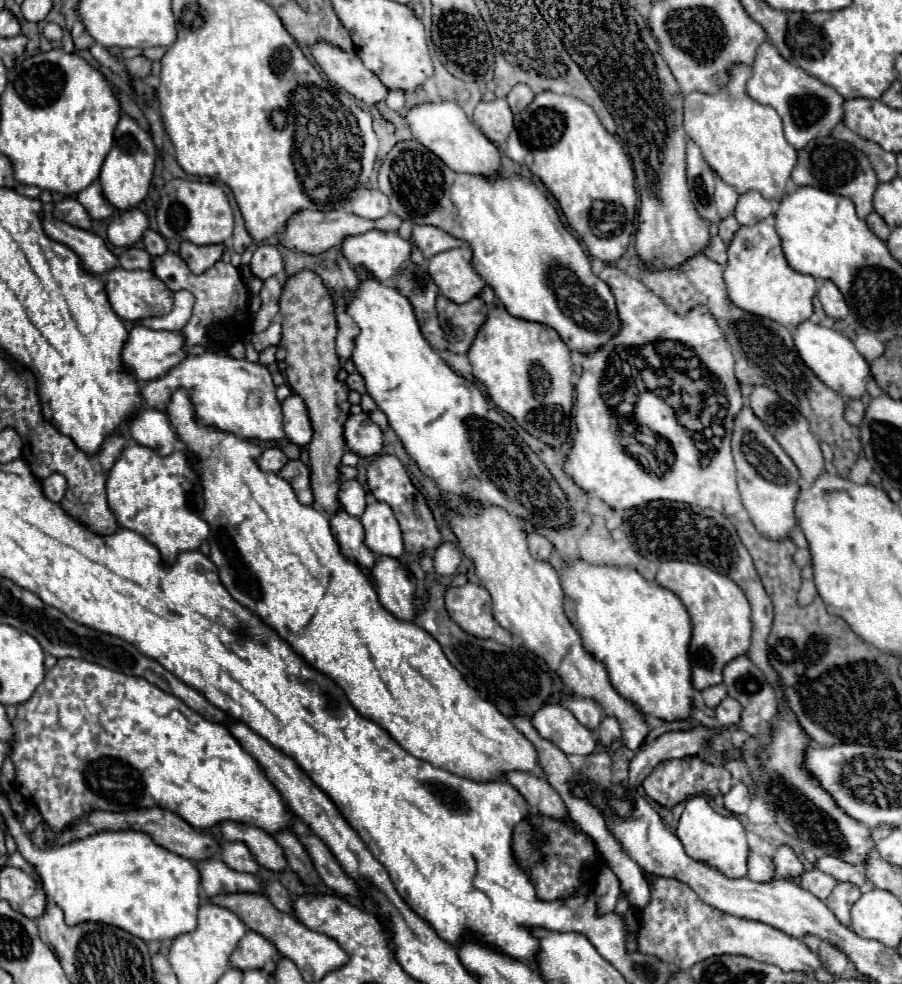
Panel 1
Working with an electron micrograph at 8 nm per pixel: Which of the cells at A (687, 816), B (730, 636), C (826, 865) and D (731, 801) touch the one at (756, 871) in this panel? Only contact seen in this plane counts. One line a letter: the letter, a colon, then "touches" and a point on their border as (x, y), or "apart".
A: touches (747, 863)
B: apart
C: apart
D: apart

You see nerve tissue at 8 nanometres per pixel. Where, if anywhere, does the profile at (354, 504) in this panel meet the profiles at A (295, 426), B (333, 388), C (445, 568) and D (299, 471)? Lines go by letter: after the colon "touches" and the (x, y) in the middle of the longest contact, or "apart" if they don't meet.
A: apart
B: touches (338, 497)
C: apart
D: apart

